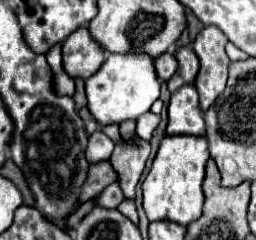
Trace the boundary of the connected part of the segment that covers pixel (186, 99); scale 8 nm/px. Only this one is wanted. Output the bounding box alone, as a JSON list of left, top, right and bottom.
[168,85,204,135]

